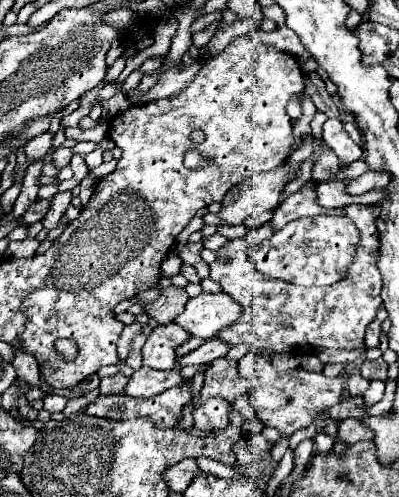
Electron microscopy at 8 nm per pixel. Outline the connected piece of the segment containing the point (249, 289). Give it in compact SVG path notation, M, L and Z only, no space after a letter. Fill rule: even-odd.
M302 189L292 193L292 197L284 199L276 209L274 217L262 227L248 231L240 239L226 241L216 255L218 259L210 263L210 279L218 281L222 291L228 293L244 311L238 321L220 329L216 339L228 345L258 345L262 349L270 349L274 353L288 353L294 347L310 345L322 349L364 349L364 331L376 317L378 307L382 305L380 287L382 277L376 269L376 253L378 253L378 233L376 233L376 215L378 207L374 205L348 205L342 209L326 211L316 203L314 189ZM308 215L344 215L356 223L360 231L360 243L356 245L356 255L348 265L344 279L330 287L298 287L288 285L286 281L276 281L272 277L264 277L250 261L248 251L256 243L268 239L272 233L282 229L286 223L308 217Z

